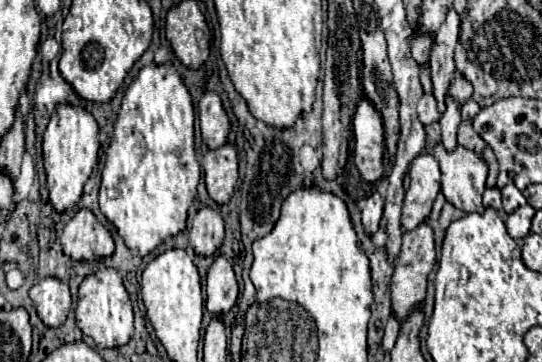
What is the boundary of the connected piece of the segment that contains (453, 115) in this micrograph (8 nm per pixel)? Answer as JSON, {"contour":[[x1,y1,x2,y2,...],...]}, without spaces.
{"contour":[[448,100,448,108,446,108,444,116,440,118,442,144,446,150,456,148,456,130,458,130,458,124,462,122,460,110,462,110,462,104,458,104,458,100]]}

